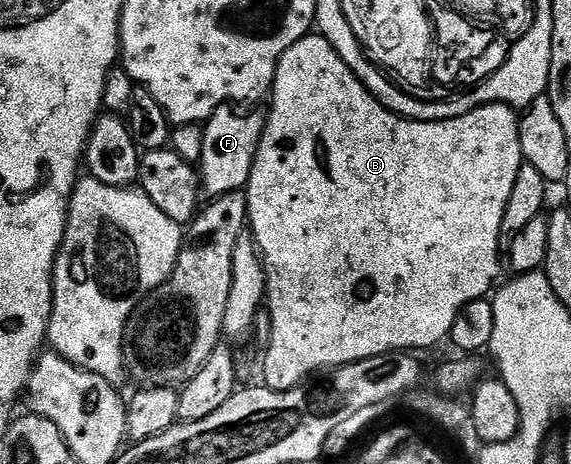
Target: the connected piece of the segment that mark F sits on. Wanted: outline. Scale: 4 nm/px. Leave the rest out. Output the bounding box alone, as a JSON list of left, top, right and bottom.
[197,105,265,196]

